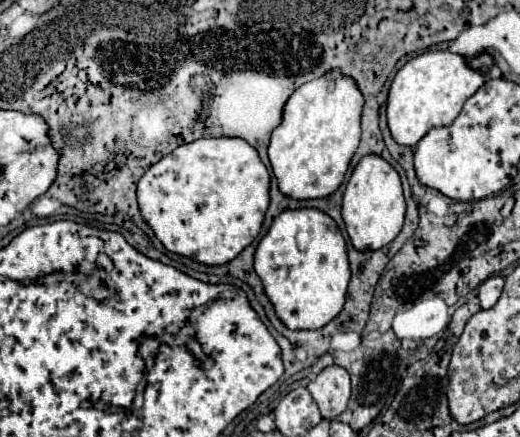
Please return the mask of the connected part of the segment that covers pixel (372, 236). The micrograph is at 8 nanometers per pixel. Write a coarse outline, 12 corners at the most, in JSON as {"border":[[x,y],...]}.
{"border":[[363,156],[341,214],[357,250],[379,250],[401,232],[397,170]]}

